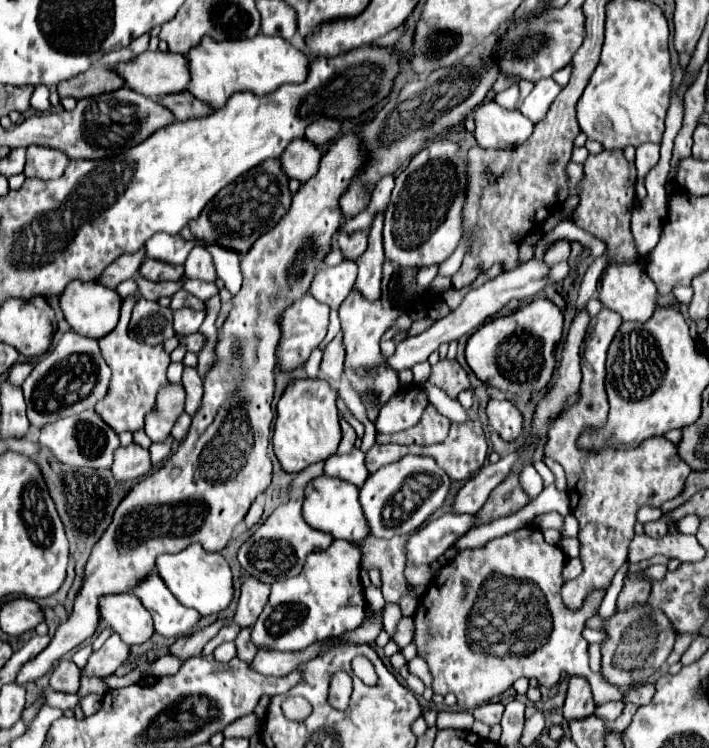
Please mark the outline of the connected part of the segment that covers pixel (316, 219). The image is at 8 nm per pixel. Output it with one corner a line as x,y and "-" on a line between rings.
346,134
338,138
328,152
320,160
318,172
306,180
300,190
294,194
292,206
286,212
286,216
264,236
260,236
258,242
250,248
246,256
242,256
242,288
232,298
232,310
228,320
224,322
222,330
218,332
218,346
216,356
218,362
204,378
204,398
202,408
192,418
192,426
186,434
186,438
178,444
178,448
164,460
162,466
154,468
148,476
144,476
118,504
110,526
94,544
90,558
84,568
82,588
76,594
74,612
66,622
62,622
56,630
56,636
48,644
46,650
42,650
36,658
32,658
28,664
22,666
18,672
16,682
26,684
32,680
38,680
44,676
52,664
56,664
66,652
82,644
84,640
92,638
100,616
98,616
98,600
108,594
118,592
130,592
138,586
140,580
146,578
146,574
156,570
156,558
160,554
176,554
184,550
186,546
200,542
208,552
220,552
232,538
232,532
236,524
246,516
250,504
254,498
264,492
270,486
272,480
272,462
268,458
268,440
270,440
270,424
272,424
272,394
274,394
274,350
280,340
280,328
278,318
280,312
294,300
306,294
310,288
310,282
316,274
318,264
324,260
324,256
330,252
332,236
340,228
340,208
338,200
350,186
350,180
360,172
364,166
364,152
358,140
358,134

